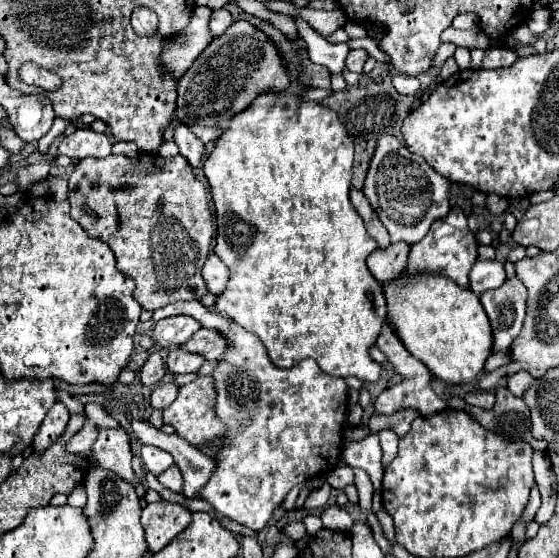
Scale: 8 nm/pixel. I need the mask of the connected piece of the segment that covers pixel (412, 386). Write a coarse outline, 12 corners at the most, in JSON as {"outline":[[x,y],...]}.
{"outline":[[392,325],[376,347],[402,377],[376,399],[378,415],[416,409],[430,417],[446,409],[432,373],[414,359]]}

